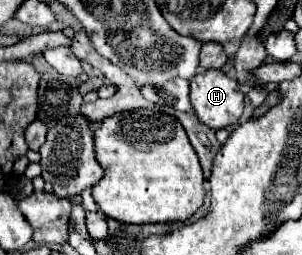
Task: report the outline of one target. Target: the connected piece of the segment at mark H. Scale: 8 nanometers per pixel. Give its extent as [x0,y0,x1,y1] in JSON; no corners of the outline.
[190,69,246,129]

